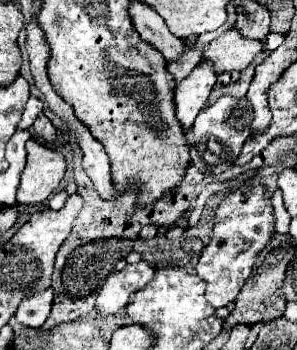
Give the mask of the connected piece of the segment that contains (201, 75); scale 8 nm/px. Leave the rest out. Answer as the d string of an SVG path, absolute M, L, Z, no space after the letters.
M201 61L193 69L193 73L177 85L177 89L175 89L175 115L177 115L185 133L193 127L195 117L207 105L207 99L209 99L209 93L213 89L215 81L217 81L217 75L211 69L211 63Z

